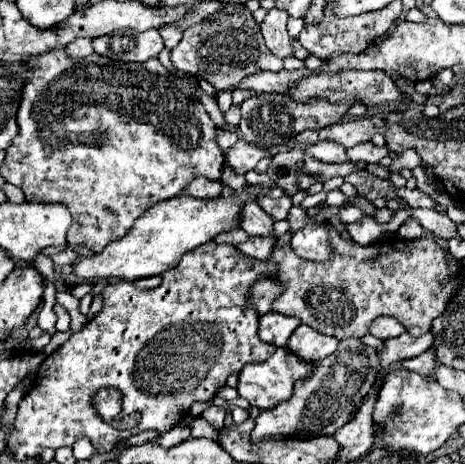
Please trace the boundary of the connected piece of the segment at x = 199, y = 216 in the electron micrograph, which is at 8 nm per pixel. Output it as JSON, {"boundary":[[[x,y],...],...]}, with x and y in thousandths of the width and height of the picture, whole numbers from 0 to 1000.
{"boundary":[[[535,397],[535,405],[501,409],[501,422],[471,422],[462,431],[432,431],[419,422],[376,422],[355,435],[333,440],[312,457],[312,466],[295,470],[295,483],[273,500],[273,509],[230,526],[230,534],[200,552],[170,552],[157,569],[157,591],[209,608],[209,603],[299,603],[329,591],[351,591],[363,578],[376,578],[398,543],[411,543],[441,522],[458,517],[471,504],[510,496],[518,487],[518,453],[527,440],[548,435],[553,427],[574,418],[574,401]]]}

